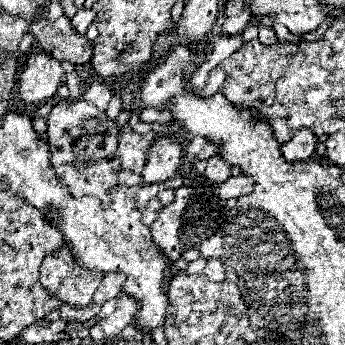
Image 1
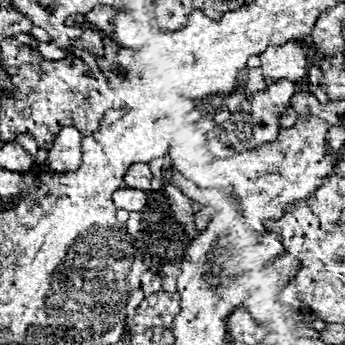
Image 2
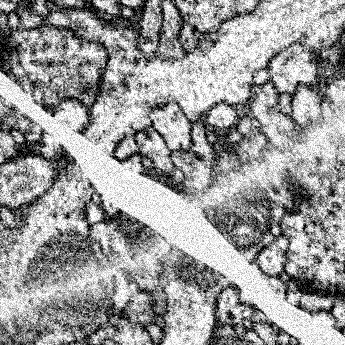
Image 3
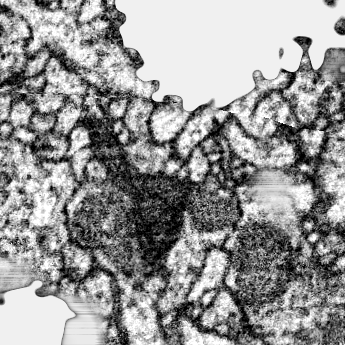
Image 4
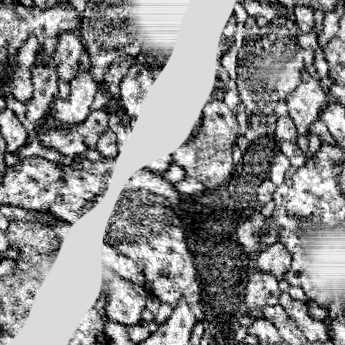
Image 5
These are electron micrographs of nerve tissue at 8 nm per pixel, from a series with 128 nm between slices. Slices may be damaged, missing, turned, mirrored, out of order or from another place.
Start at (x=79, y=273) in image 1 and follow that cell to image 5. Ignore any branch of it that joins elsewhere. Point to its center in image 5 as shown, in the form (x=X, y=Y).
(x=275, y=260)

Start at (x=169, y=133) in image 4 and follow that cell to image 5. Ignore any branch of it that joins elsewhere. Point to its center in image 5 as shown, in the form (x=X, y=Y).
(x=137, y=93)

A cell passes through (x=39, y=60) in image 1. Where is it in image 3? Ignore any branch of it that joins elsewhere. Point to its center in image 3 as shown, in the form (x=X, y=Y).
(x=294, y=66)

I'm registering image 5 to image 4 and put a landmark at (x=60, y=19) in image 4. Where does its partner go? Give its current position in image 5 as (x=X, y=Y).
(x=308, y=25)

